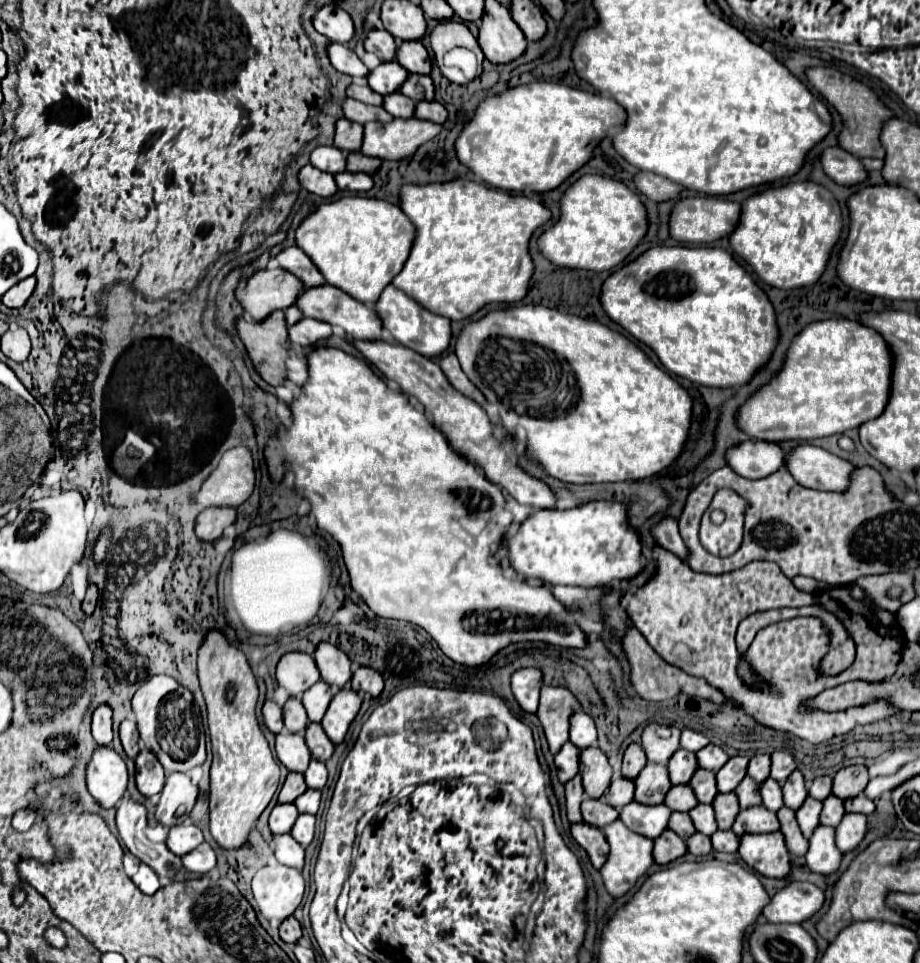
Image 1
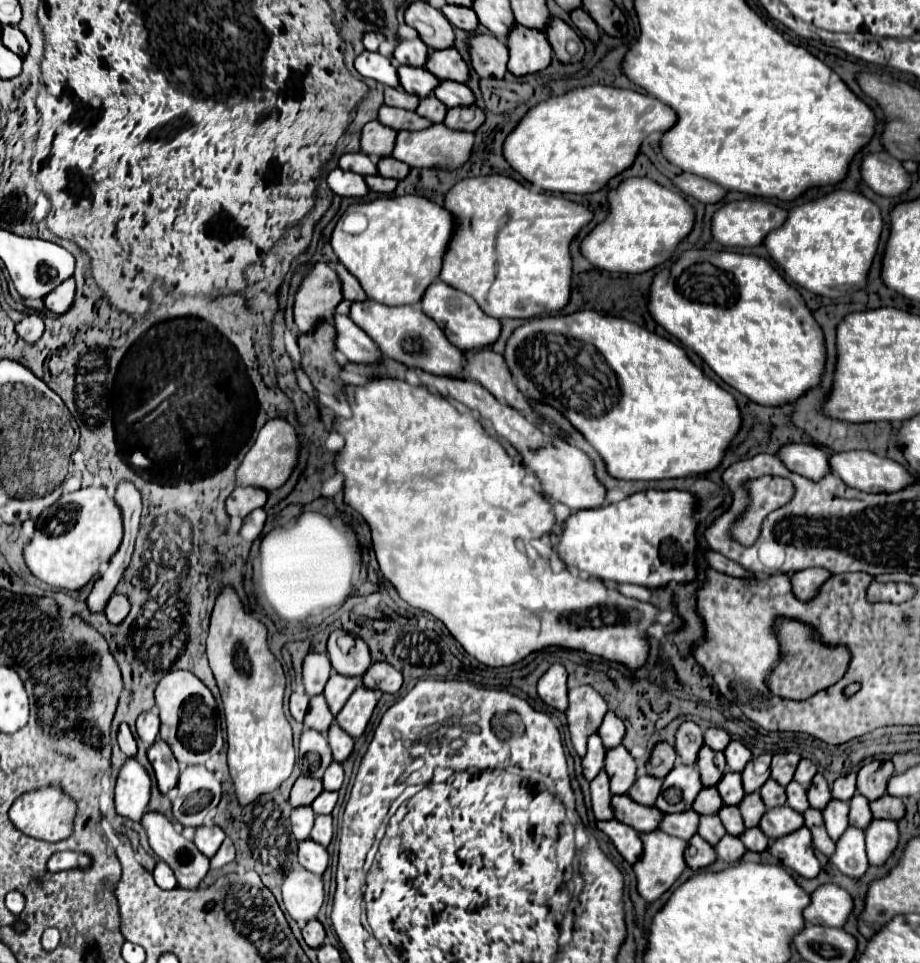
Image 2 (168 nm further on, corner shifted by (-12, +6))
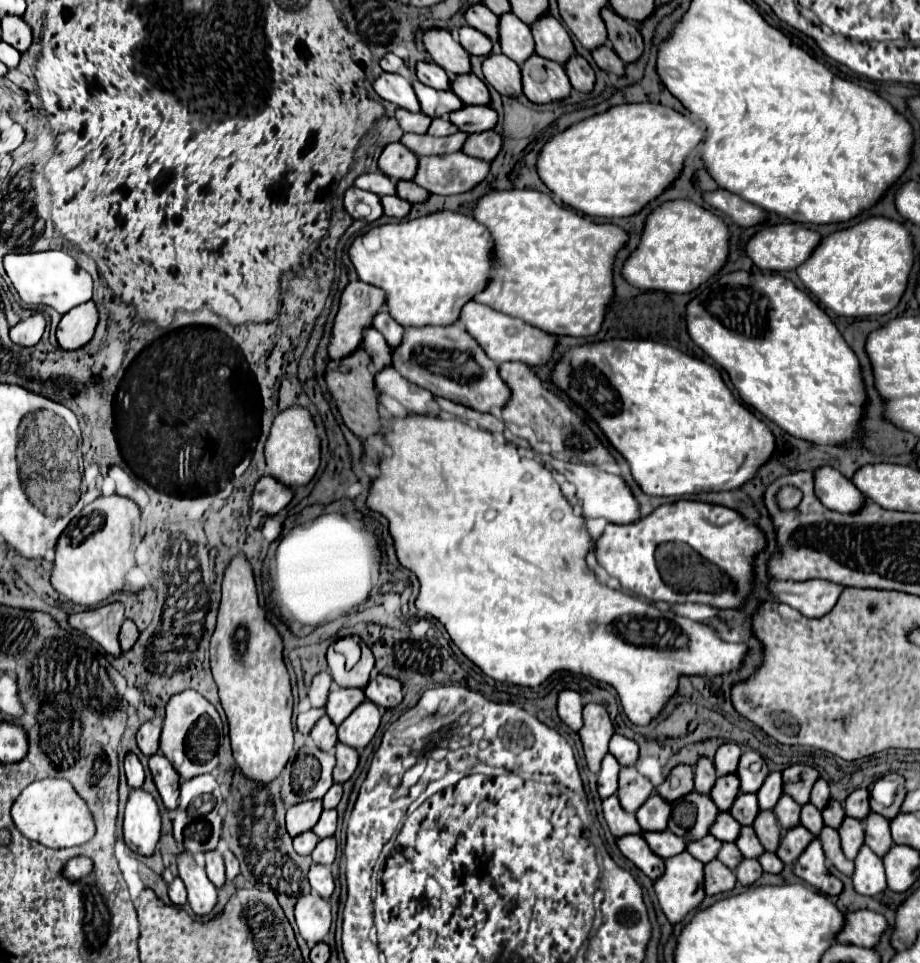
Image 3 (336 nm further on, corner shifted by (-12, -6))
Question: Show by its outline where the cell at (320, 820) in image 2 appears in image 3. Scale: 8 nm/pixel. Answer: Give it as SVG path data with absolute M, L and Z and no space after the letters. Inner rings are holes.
M327 838L327 840L319 840L317 848L313 850L311 858L315 864L323 864L323 866L331 866L333 860L337 856L337 842L335 838Z

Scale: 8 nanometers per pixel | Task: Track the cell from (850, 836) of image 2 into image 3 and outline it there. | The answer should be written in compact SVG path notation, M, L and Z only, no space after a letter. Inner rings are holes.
M863 846L863 852L859 852L859 856L855 858L853 884L855 890L863 896L877 896L887 888L883 860L875 856L867 846Z

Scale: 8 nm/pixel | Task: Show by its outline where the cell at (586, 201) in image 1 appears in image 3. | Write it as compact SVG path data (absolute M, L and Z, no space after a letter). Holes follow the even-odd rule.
M689 200L667 202L647 218L641 244L627 260L623 276L641 290L689 294L727 264L729 240L729 226L711 210Z

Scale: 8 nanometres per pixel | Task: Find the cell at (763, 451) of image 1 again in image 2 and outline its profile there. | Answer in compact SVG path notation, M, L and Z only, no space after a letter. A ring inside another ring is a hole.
M783 444L775 456L791 472L799 472L809 480L819 480L819 476L829 472L825 452L811 444Z

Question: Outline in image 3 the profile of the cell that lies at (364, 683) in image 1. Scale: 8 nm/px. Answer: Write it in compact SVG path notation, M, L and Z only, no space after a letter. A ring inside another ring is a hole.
M377 674L365 688L367 700L371 700L377 706L383 706L385 709L391 709L400 704L404 698L402 693L402 684L399 680L391 676Z

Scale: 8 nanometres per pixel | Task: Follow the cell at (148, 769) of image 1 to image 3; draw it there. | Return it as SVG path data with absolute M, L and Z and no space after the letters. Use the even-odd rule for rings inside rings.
M153 754L149 758L149 768L153 774L155 786L163 798L165 808L175 810L179 802L179 774L171 766L171 762L161 754Z

